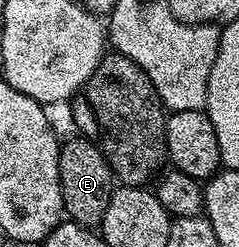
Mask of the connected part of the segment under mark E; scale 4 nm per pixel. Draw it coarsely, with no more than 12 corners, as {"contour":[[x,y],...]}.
{"contour":[[101,147],[58,149],[65,215],[94,230],[116,187]]}

